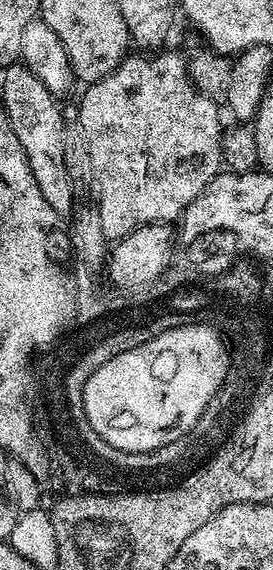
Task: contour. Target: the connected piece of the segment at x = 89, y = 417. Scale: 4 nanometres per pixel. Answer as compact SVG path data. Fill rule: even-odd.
M186 324L172 330L166 330L162 334L156 335L155 338L149 339L142 346L134 347L130 351L124 351L123 354L109 359L91 375L83 388L85 421L92 425L114 451L151 452L153 449L162 448L166 444L180 439L182 429L186 429L186 425L190 425L190 421L194 421L194 417L198 417L198 409L202 409L202 405L206 405L206 397L210 397L210 393L214 393L214 385L218 385L218 381L222 381L222 365L226 365L226 357L222 357L222 345L218 341L214 341L214 334L206 333L206 329L193 329L190 324Z

